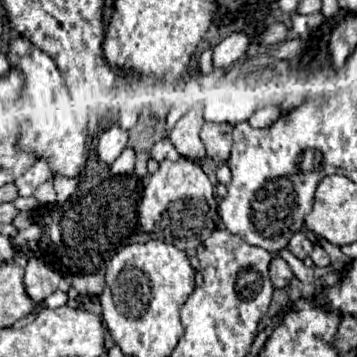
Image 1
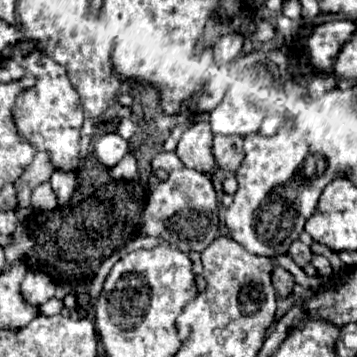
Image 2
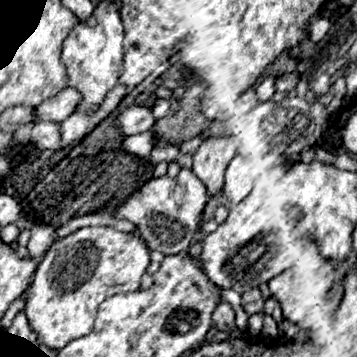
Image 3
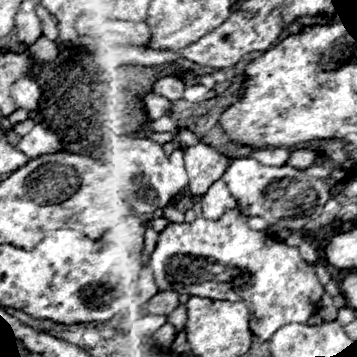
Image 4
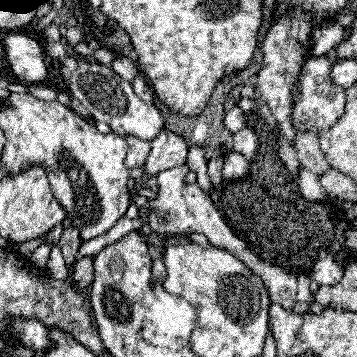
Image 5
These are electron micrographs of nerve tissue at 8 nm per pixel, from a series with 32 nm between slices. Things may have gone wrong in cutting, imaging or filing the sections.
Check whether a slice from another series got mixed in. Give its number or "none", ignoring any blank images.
none

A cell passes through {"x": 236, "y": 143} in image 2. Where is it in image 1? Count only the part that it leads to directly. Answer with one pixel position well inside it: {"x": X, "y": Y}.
{"x": 218, "y": 138}

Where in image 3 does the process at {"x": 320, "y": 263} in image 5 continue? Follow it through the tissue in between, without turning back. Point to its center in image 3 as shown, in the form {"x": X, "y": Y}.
{"x": 6, "y": 210}

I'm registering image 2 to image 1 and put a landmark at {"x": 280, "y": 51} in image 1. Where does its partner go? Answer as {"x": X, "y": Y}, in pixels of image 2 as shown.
{"x": 271, "y": 50}

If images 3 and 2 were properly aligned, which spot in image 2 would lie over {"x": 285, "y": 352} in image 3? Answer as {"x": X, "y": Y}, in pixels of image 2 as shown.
{"x": 349, "y": 279}

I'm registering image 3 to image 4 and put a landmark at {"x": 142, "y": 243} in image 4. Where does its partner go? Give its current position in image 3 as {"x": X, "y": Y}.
{"x": 194, "y": 270}

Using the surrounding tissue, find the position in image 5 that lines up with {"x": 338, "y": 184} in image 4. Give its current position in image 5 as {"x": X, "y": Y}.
{"x": 85, "y": 50}

